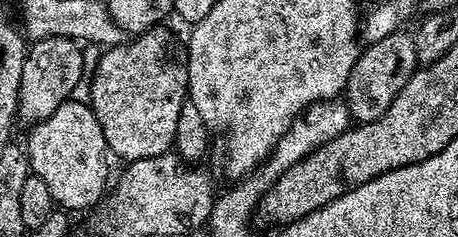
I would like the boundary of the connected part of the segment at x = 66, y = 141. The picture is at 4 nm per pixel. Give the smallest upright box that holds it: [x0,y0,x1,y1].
[25,99,109,214]

